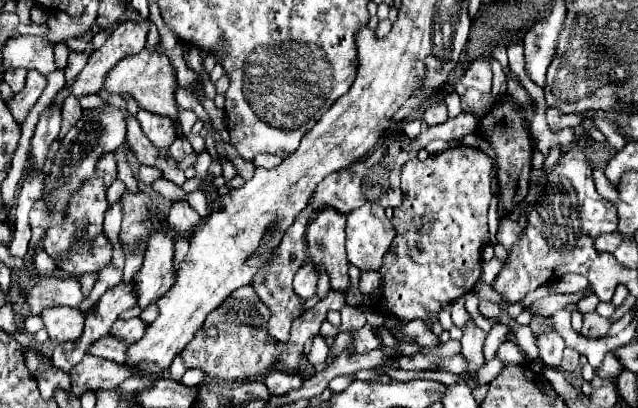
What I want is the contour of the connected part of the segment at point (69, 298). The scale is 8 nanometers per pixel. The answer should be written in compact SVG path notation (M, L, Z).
M42 276L36 286L26 290L26 300L30 304L30 316L38 316L42 308L48 306L70 306L78 308L86 296L82 294L82 284L76 278L56 278Z

